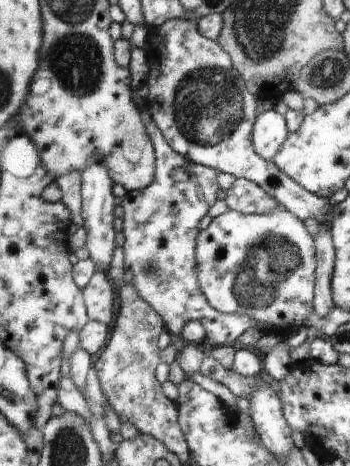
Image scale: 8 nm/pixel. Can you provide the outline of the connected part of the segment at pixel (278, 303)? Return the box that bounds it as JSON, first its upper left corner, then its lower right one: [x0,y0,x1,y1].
[195,206,318,330]

